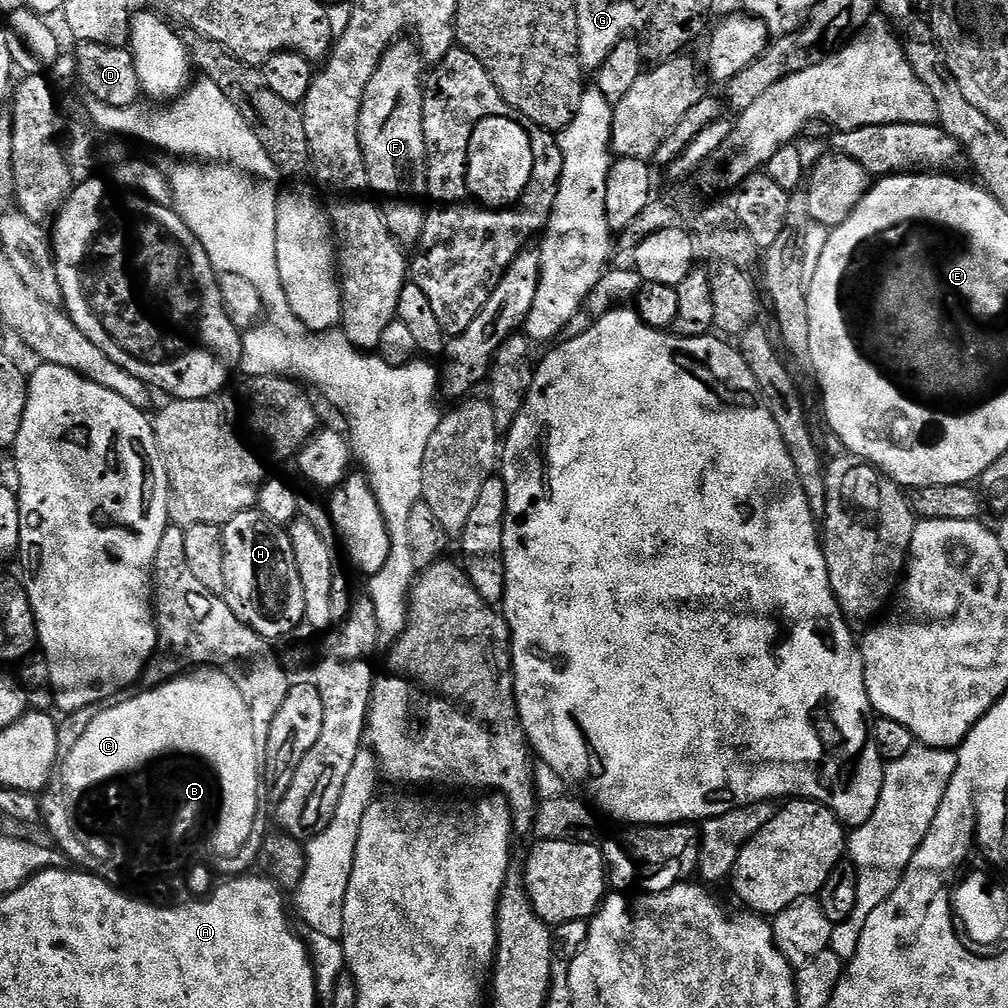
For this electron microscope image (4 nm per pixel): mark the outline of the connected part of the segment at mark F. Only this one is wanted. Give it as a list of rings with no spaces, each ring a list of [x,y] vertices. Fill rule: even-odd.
[[[402,38],[388,49],[378,70],[374,72],[374,78],[370,80],[370,86],[366,88],[364,109],[360,112],[360,145],[364,147],[364,163],[368,166],[368,182],[371,191],[376,191],[377,197],[384,196],[382,207],[388,229],[392,231],[392,235],[400,241],[401,245],[416,246],[424,237],[424,227],[428,225],[430,207],[428,147],[424,129],[424,94],[426,91],[424,68],[426,69],[426,61],[424,53],[411,39],[409,40]]]

